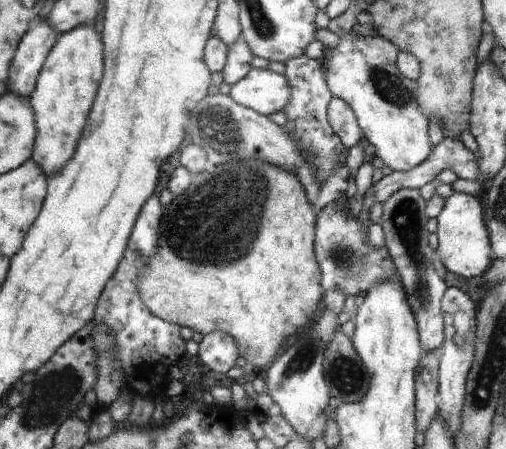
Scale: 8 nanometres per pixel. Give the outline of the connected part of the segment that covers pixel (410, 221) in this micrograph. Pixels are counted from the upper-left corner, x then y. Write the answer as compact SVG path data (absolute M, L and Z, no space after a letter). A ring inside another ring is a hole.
M402 188L383 200L382 217L379 221L385 236L385 247L392 256L394 265L398 269L400 282L404 287L408 305L414 313L418 325L418 339L428 351L442 351L444 343L444 321L442 317L441 299L447 285L436 272L432 264L437 251L428 245L429 232L426 222L429 220L426 212L427 200L420 196L418 188Z

